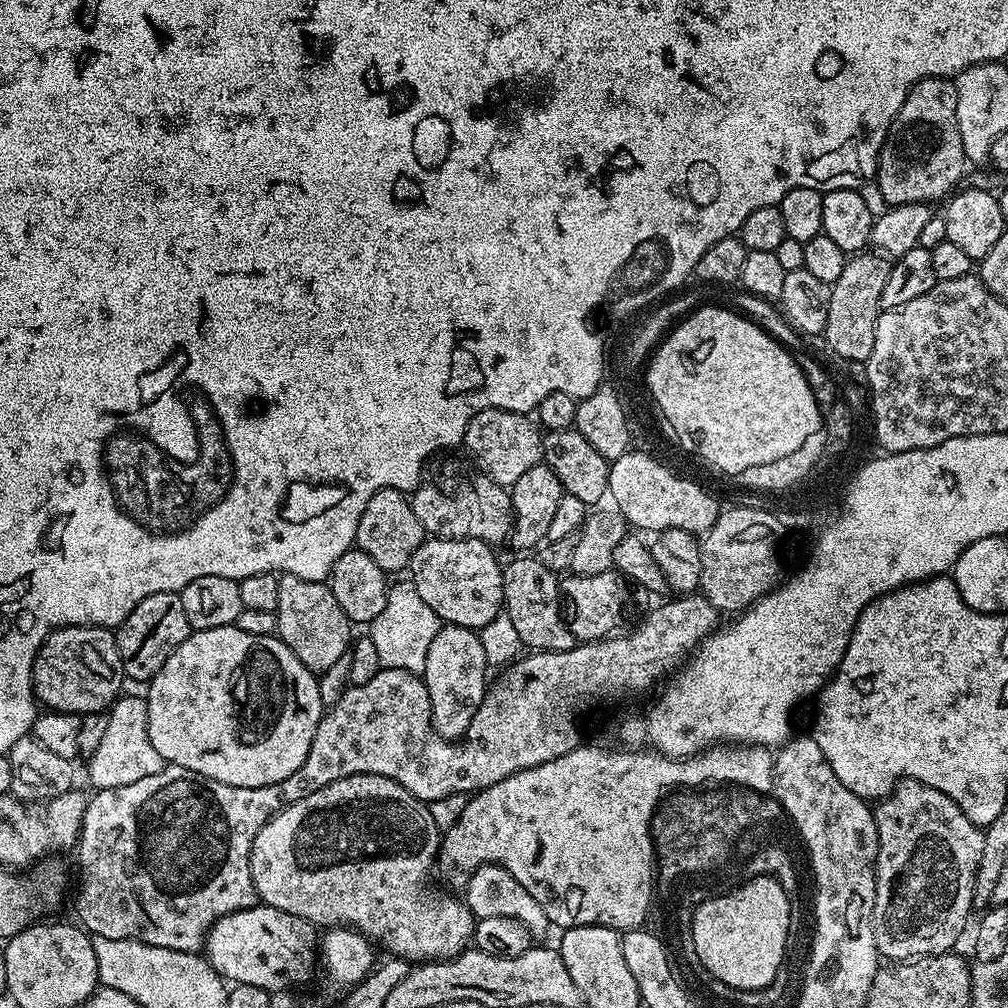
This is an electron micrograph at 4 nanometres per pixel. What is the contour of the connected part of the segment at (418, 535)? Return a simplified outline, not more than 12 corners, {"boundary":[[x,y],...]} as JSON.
{"boundary":[[383,488],[362,510],[355,547],[384,573],[424,543],[411,499]]}

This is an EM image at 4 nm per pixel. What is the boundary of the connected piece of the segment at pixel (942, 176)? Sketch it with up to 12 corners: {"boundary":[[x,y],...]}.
{"boundary":[[927,76],[892,119],[874,184],[931,205],[966,167],[958,90]]}

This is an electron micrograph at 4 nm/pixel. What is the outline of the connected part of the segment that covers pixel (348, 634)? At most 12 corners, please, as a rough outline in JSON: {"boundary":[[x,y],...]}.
{"boundary":[[281,575],[275,635],[314,673],[354,625],[325,581]]}

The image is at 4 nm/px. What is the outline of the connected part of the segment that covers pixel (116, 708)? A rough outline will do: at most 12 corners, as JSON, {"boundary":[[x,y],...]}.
{"boundary":[[143,695],[107,709],[87,757],[92,788],[130,786],[166,767]]}

